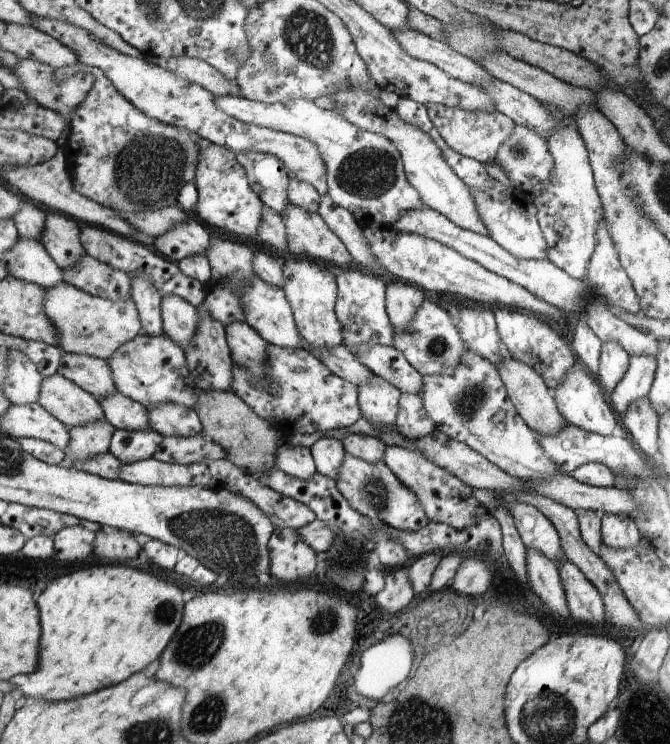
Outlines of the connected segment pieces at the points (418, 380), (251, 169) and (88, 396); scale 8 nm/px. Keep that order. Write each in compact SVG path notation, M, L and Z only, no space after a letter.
M363 345L355 356L403 393L422 396L424 376L394 346Z
M245 151L236 155L247 171L253 190L267 207L284 215L291 179L286 164L274 154Z
M59 372L43 377L37 403L69 428L106 419L99 399Z

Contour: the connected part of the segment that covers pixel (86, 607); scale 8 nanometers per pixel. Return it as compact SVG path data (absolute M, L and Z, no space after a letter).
M108 563L82 568L73 574L57 577L46 586L47 590L37 599L43 614L39 666L35 672L17 675L9 680L11 693L15 697L25 696L29 702L37 699L57 702L85 696L119 684L135 672L145 670L170 645L171 638L182 625L187 607L183 600L183 590L177 584L123 564Z

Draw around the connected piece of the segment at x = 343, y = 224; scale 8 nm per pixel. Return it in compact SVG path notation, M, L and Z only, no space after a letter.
M328 192L320 196L320 205L317 211L331 227L331 230L347 245L355 264L363 270L377 274L377 276L384 274L370 251L369 243L362 231L359 215L335 204Z

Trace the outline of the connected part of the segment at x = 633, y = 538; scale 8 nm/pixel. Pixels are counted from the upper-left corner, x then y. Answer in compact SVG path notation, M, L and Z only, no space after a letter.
M605 512L602 514L602 537L606 545L628 549L639 545L642 536L633 516Z

